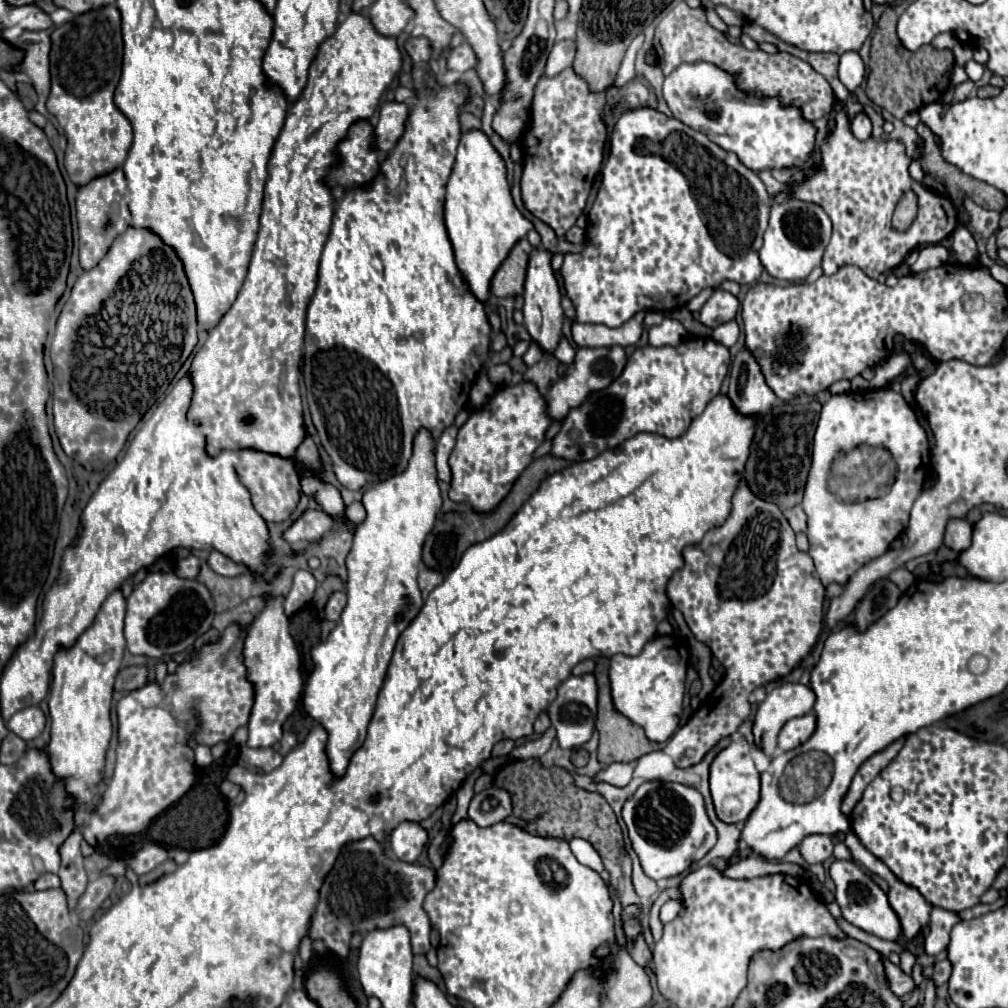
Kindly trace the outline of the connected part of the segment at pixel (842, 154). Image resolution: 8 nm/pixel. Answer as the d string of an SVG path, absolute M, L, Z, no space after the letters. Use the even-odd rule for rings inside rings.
M846 109L838 111L834 121L834 129L820 145L820 163L814 165L812 173L804 181L792 185L792 189L776 193L774 203L784 203L790 199L818 203L832 219L832 239L822 259L824 275L834 275L842 265L856 265L868 277L878 279L880 273L898 267L912 249L944 241L956 229L956 207L948 197L932 193L920 181L910 177L910 157L906 155L902 141L878 141L872 137L866 141L856 139L850 131ZM908 189L918 195L918 217L908 231L896 231L890 223L892 211L900 199L900 191Z

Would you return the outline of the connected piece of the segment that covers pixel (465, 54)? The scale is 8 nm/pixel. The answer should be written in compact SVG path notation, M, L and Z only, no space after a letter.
M462 43L462 45L458 45L458 47L454 47L454 49L450 51L446 65L448 65L448 69L452 69L452 71L464 73L464 71L468 71L468 69L474 69L476 63L478 63L478 59L476 59L476 53L472 51L472 47L468 47L468 43Z

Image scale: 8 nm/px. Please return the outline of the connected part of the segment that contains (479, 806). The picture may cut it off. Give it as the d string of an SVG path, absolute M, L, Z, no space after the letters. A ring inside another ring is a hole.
M488 787L482 793L476 793L468 809L468 817L480 827L500 823L510 813L512 813L512 795L500 787Z

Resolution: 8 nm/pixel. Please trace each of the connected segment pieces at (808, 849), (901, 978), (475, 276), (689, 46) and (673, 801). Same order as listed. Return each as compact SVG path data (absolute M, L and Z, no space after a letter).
M808 835L800 843L800 853L806 863L824 863L832 857L832 841L828 835Z
M882 957L882 963L884 963L884 973L886 973L886 979L888 979L888 987L896 997L902 997L902 995L906 995L914 989L914 981L898 965L892 965L886 957Z
M482 131L462 135L446 189L444 221L454 247L456 265L468 291L484 303L490 295L492 275L500 269L500 263L504 263L512 247L528 235L532 223L516 209L506 181L504 161Z
M684 1L678 3L656 27L654 47L660 59L660 69L664 75L670 75L680 63L698 63L708 61L724 71L728 71L734 77L734 83L740 87L740 91L748 95L756 95L760 99L764 97L778 97L784 107L796 107L802 111L802 117L806 121L816 121L832 111L834 105L834 93L830 83L816 73L810 63L790 55L790 53L774 53L768 55L766 51L748 51L740 43L730 43L724 33L708 25L706 15L702 9L692 9Z
M642 783L636 793L624 803L622 819L628 827L632 849L636 851L644 873L652 879L684 873L716 843L716 829L706 815L700 791L694 787L684 787L682 783Z

